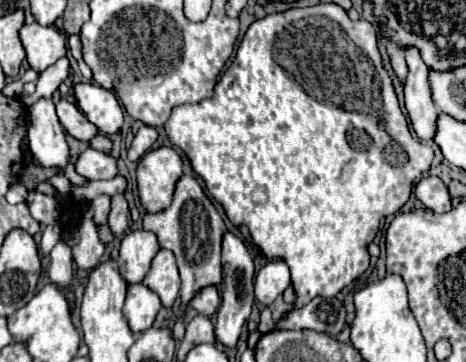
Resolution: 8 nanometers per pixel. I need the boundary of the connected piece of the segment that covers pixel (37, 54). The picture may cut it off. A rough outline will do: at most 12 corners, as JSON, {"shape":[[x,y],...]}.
{"shape":[[23,25],[19,39],[33,71],[65,57],[57,27]]}

